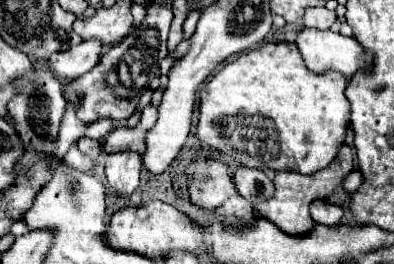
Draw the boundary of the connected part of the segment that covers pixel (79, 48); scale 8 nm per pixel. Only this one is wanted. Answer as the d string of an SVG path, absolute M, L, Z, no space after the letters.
M83 40L81 44L73 46L67 52L53 54L47 64L57 78L75 80L87 74L99 62L99 56L101 56L101 42Z

